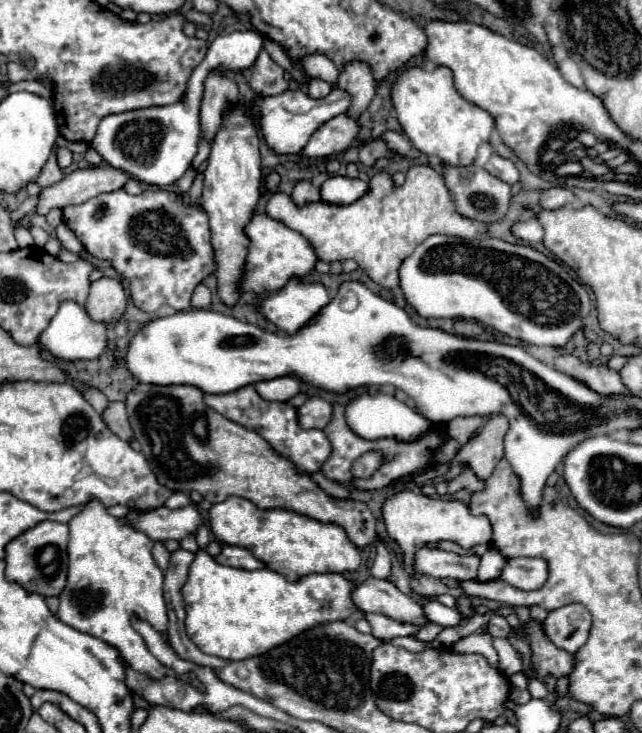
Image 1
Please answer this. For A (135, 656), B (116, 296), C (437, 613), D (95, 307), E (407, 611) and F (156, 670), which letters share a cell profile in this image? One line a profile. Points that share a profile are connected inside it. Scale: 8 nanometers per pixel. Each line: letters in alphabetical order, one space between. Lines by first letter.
A F
B D
C
E

